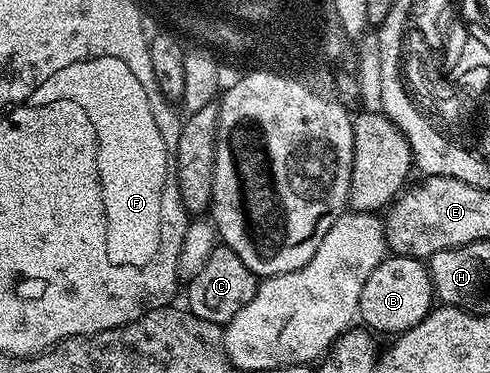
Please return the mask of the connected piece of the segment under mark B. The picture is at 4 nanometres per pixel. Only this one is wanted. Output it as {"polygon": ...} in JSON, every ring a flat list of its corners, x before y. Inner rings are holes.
{"polygon":[[386,256,376,265,374,272,366,276,366,284,362,284,358,318,373,332,395,336,414,328,414,324,422,321,433,308,432,278,427,265,418,258]]}

